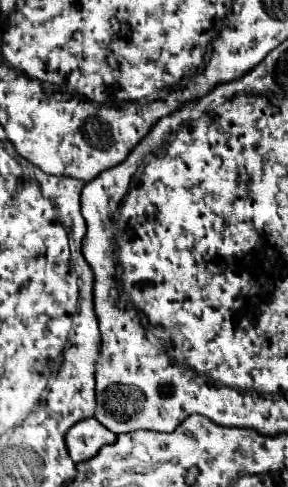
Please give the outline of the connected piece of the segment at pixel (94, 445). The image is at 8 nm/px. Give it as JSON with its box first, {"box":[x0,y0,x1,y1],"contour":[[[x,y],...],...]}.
{"box":[65,417,117,463],"contour":[[[91,417],[75,423],[67,431],[65,441],[73,463],[81,463],[97,455],[103,445],[113,445],[117,441],[117,435],[111,433],[107,427],[101,427],[101,423]]]}

